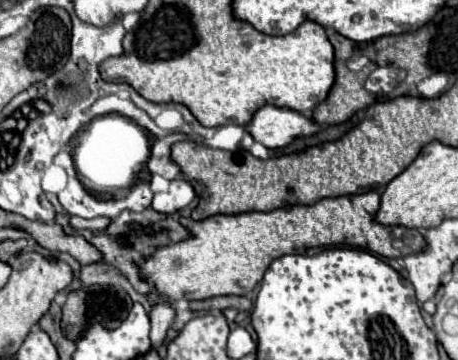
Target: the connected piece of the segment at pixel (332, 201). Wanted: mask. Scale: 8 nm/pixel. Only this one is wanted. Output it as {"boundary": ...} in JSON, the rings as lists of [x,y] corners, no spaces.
{"boundary":[[[355,194],[355,196],[339,196],[339,198],[323,198],[313,206],[289,206],[273,212],[245,212],[237,216],[217,214],[205,220],[181,218],[181,226],[189,232],[187,240],[155,248],[151,254],[145,254],[139,264],[139,276],[151,284],[159,294],[169,300],[205,300],[223,294],[249,294],[265,274],[265,268],[277,258],[285,254],[301,254],[313,246],[351,246],[351,248],[367,248],[383,258],[401,258],[407,254],[415,254],[423,248],[425,240],[417,230],[409,230],[403,226],[381,226],[373,220],[375,210],[379,208],[379,194]]]}

